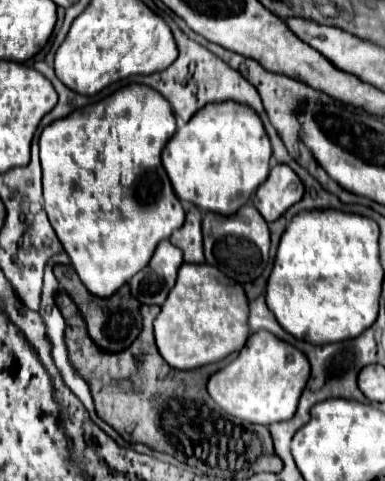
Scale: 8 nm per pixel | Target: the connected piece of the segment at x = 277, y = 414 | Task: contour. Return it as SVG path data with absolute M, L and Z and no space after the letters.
M267 330L253 332L239 352L239 356L227 364L223 370L215 372L209 378L207 390L209 396L231 416L253 424L275 424L289 420L295 410L299 396L309 380L309 360L295 346L279 340L275 334Z

